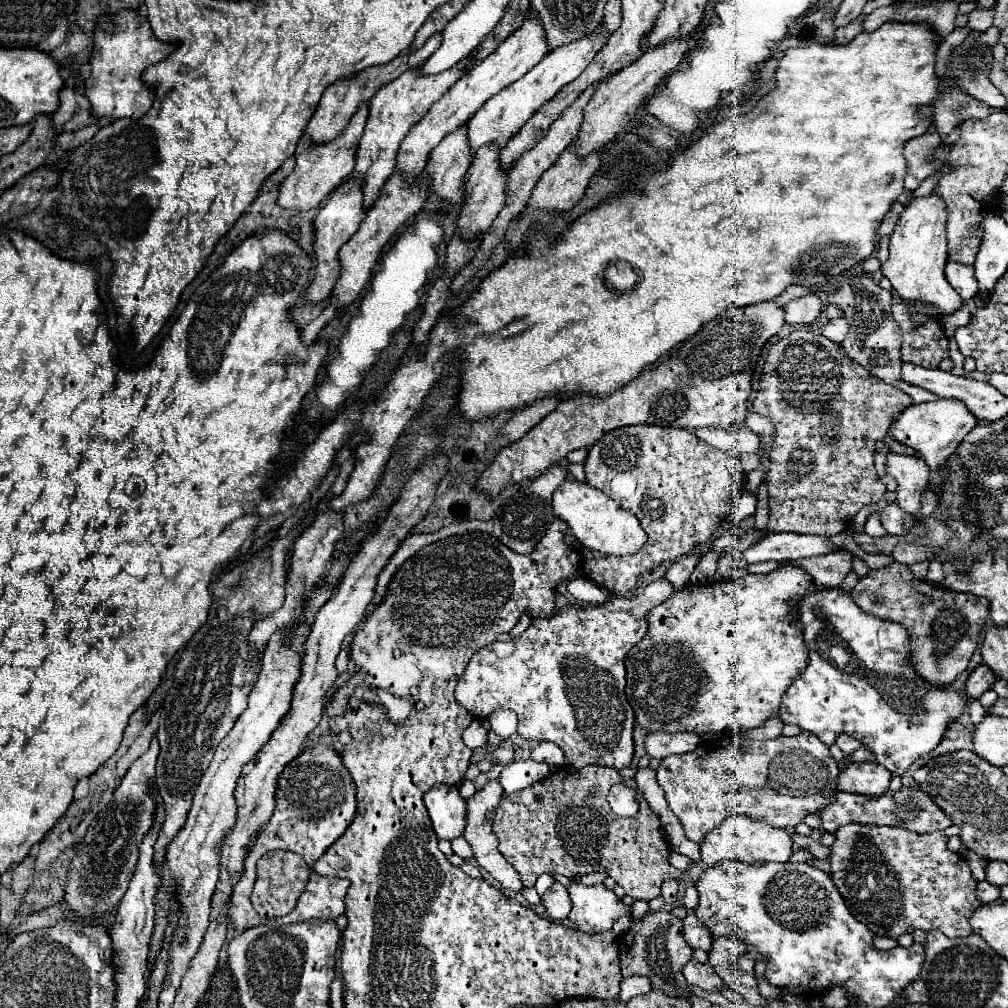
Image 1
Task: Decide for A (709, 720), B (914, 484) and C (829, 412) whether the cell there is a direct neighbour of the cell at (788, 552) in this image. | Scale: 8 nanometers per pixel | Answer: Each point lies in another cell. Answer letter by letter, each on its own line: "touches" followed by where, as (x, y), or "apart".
A: touches (784, 561)
B: apart
C: touches (790, 532)

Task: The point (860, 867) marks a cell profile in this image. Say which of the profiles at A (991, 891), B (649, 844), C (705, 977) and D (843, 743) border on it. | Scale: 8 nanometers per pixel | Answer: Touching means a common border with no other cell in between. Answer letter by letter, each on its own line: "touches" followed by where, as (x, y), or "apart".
A: touches (976, 895)
B: apart
C: apart
D: apart

